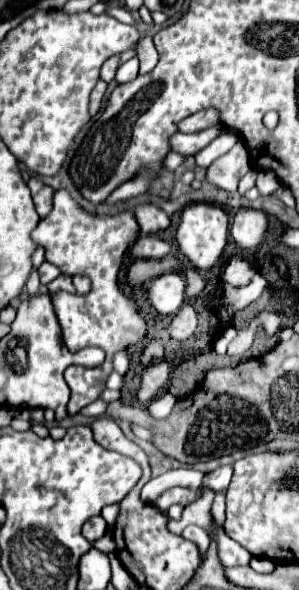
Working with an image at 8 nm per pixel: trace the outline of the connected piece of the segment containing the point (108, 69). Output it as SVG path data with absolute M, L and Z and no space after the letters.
M127 50L127 52L121 52L121 54L117 54L117 56L111 56L111 58L103 64L103 68L101 68L101 78L103 78L107 84L113 82L117 68L119 68L123 62L127 62L129 58L133 58L133 56L135 56L133 50Z

